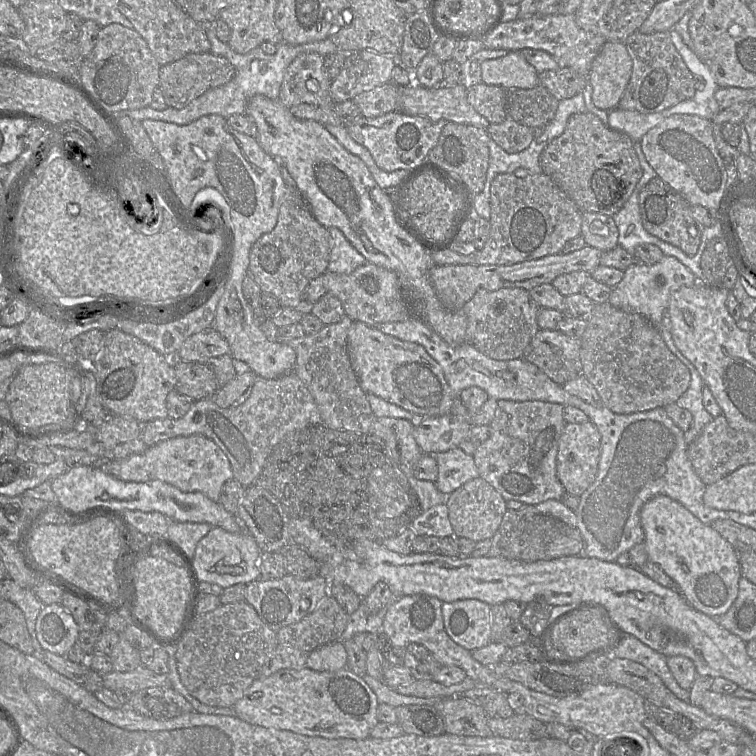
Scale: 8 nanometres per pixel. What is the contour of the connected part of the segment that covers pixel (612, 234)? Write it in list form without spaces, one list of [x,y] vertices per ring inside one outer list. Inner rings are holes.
[[[583,212],[581,235],[586,245],[603,252],[618,246],[619,231],[612,216]]]

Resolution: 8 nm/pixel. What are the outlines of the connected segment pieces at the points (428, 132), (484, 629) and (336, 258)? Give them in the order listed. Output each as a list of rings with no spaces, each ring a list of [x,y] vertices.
[[[392,111],[375,118],[358,117],[346,128],[349,135],[370,152],[379,168],[393,172],[409,170],[426,159],[436,146],[446,122]]]
[[[477,599],[442,603],[444,628],[450,638],[469,651],[493,641],[492,606]]]
[[[336,227],[327,228],[331,235],[331,252],[327,271],[337,274],[350,274],[366,259],[347,240],[345,235]]]

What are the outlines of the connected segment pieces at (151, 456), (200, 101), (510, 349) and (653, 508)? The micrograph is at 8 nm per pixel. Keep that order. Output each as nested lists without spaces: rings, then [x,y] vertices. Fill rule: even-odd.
[[[202,435],[167,439],[148,447],[140,454],[101,461],[98,465],[107,474],[119,480],[129,482],[161,480],[183,492],[201,492],[216,502],[219,502],[224,483],[233,479],[233,471],[226,454],[213,440]]]
[[[215,22],[209,24],[201,24],[204,26],[206,35],[211,43],[210,52],[225,57],[235,68],[235,76],[226,84],[209,89],[201,96],[194,99],[186,107],[177,109],[167,107],[164,110],[155,110],[150,106],[136,109],[126,110],[117,114],[126,114],[133,119],[143,121],[145,119],[160,120],[175,123],[178,125],[189,124],[202,116],[209,114],[217,114],[224,118],[228,118],[233,114],[246,114],[247,104],[255,95],[264,95],[270,99],[277,99],[283,77],[290,63],[301,53],[318,53],[326,56],[330,53],[338,51],[335,43],[326,38],[324,40],[308,42],[300,45],[290,45],[288,43],[278,44],[278,49],[275,54],[264,53],[260,46],[251,50],[247,54],[239,54],[231,49],[228,43],[223,43],[216,34]]]
[[[501,288],[495,291],[479,289],[461,310],[467,318],[467,342],[495,360],[522,358],[539,330],[537,315],[540,306],[523,288]]]
[[[656,495],[649,499],[640,510],[640,521],[644,531],[644,543],[647,549],[648,560],[659,565],[663,569],[663,571],[676,582],[683,597],[696,610],[715,619],[716,617],[725,614],[737,598],[738,582],[740,577],[742,576],[741,567],[738,559],[738,551],[727,540],[725,540],[715,529],[713,529],[711,525],[704,524],[681,503],[671,499],[666,495]]]

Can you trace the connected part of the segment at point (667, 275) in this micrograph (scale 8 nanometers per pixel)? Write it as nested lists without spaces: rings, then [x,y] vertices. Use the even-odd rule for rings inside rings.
[[[665,256],[657,263],[646,265],[636,263],[624,271],[622,280],[612,290],[609,303],[626,312],[640,314],[654,327],[659,328],[667,316],[671,295],[679,288],[692,287],[697,277],[674,256]]]

